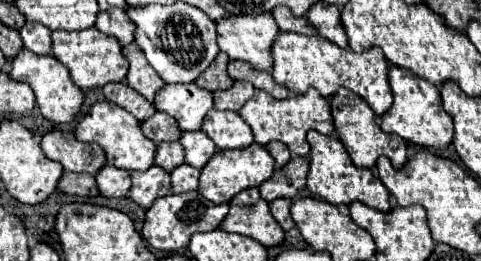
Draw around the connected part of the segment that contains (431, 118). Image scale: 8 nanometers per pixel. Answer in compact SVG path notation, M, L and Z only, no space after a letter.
M396 66L390 68L388 76L390 76L392 92L394 92L394 104L380 118L380 128L386 134L396 134L396 136L400 136L406 142L412 142L416 146L444 150L452 142L454 126L452 126L452 118L442 108L442 98L440 98L438 86L434 86L426 80L420 80L412 72L396 68Z

